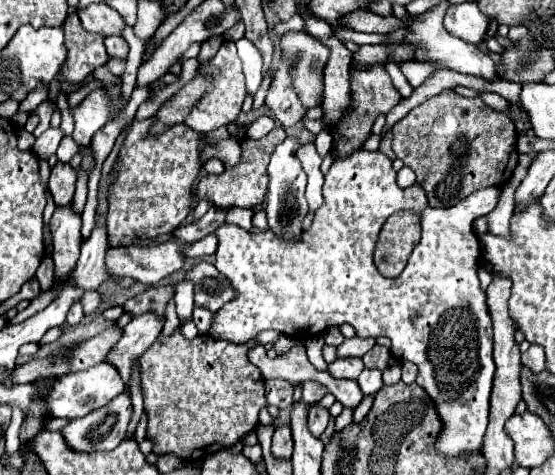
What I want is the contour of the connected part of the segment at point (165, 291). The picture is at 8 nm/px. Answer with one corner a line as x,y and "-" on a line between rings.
152,286
148,288
146,292
130,298
126,304
124,304
124,310
130,312
132,316
138,316
138,314
144,314
148,310
154,310
158,312
160,316
164,316
164,306
168,302
168,298
172,296
174,292
174,286

